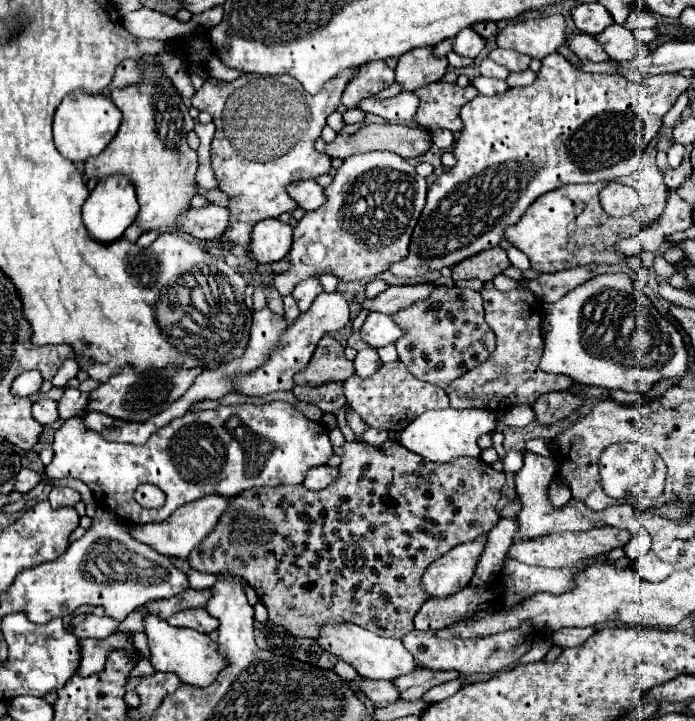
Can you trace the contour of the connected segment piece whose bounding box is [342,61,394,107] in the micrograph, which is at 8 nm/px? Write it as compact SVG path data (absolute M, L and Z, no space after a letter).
M374 61L374 63L362 65L360 71L350 79L350 83L342 95L342 105L356 107L356 105L360 105L362 97L372 97L378 91L390 87L392 83L394 83L394 71L384 61Z

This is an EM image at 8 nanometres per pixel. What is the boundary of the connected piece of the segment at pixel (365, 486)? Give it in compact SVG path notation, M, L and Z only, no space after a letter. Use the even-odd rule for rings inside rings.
M388 439L380 447L372 447L372 445L360 443L360 441L344 443L342 449L344 449L342 463L338 465L340 477L336 477L336 481L332 481L332 485L328 485L326 489L308 491L302 485L278 485L278 487L246 489L244 493L236 495L232 505L220 517L216 529L200 545L196 545L192 549L188 561L192 565L192 569L196 569L200 573L210 573L210 575L230 573L230 575L238 575L238 577L246 579L252 585L252 589L256 591L260 603L266 605L268 621L288 629L288 633L292 633L294 637L316 639L316 633L320 633L320 625L324 625L324 621L350 621L350 623L360 625L372 633L378 633L380 637L402 639L404 635L408 635L414 629L412 619L418 613L418 609L422 607L422 603L428 599L428 595L420 589L420 577L422 577L424 569L432 561L436 561L438 557L448 553L452 547L468 543L468 541L476 541L480 535L486 535L496 525L496 521L500 521L500 515L496 513L496 503L500 499L500 489L504 485L504 473L494 471L490 465L486 465L482 459L476 459L476 457L456 457L448 463L424 461L424 457L420 457L418 453L412 453L410 449L404 449L404 445L400 445L398 441L392 441L392 439Z

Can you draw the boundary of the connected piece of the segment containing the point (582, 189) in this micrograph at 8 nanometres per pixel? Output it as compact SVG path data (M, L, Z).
M654 157L644 161L644 167L640 167L636 173L628 177L618 177L616 183L628 185L640 195L640 207L632 215L616 219L604 213L598 201L598 193L606 187L606 183L566 185L536 199L534 205L528 207L524 217L516 225L510 225L506 229L508 241L528 255L534 269L540 269L544 273L556 273L576 265L622 261L624 257L610 251L610 247L620 239L636 237L648 223L662 215L668 197L668 187L664 185L664 175L658 169Z

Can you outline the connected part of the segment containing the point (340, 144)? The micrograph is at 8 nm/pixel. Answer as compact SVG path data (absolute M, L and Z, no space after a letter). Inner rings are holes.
M372 123L372 125L364 125L360 127L354 135L338 135L332 143L328 143L326 147L326 155L330 157L340 157L346 159L354 153L368 153L368 151L392 151L404 159L410 157L420 157L424 155L432 145L430 133L420 129L420 127L408 127L408 125L394 125L394 123Z

